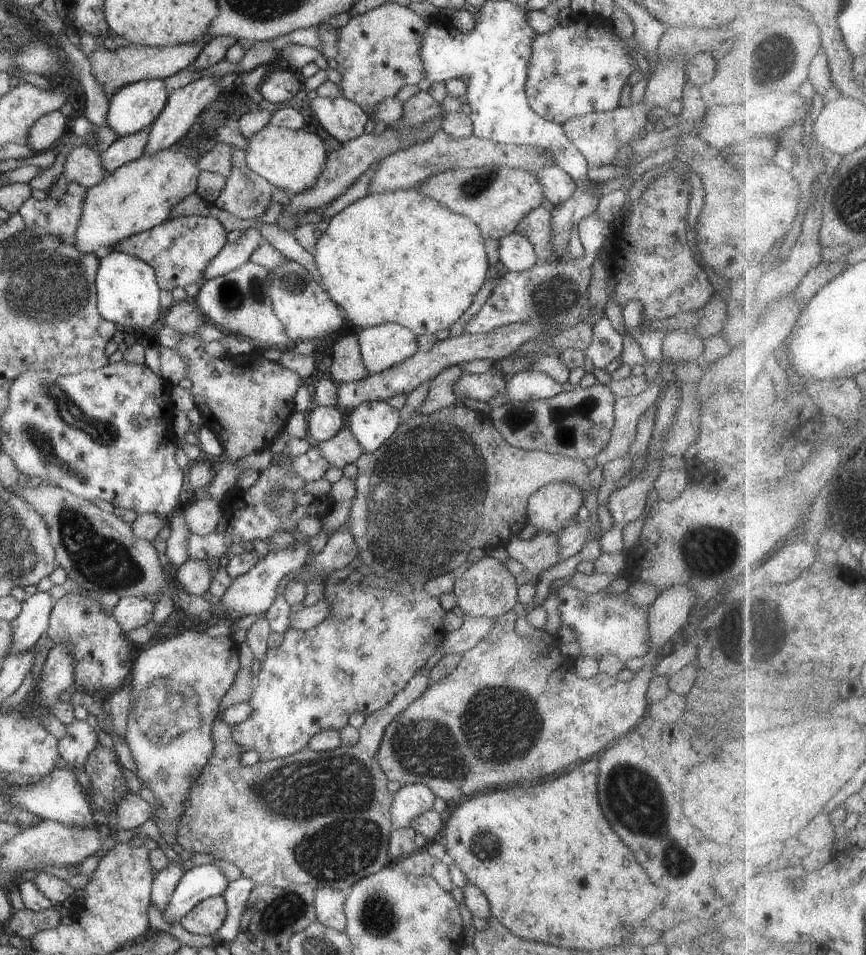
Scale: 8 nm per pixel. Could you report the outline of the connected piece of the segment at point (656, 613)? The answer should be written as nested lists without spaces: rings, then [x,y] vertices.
[[[688,583],[672,585],[658,594],[648,616],[651,650],[659,651],[676,632],[687,628],[690,610],[697,604],[696,598]]]

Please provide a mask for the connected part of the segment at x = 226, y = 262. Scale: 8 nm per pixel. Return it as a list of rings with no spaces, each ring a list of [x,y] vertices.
[[[248,228],[245,235],[238,242],[224,245],[224,248],[214,256],[206,265],[203,278],[205,281],[213,279],[234,269],[240,268],[249,261],[250,255],[265,241],[264,237],[256,228]]]

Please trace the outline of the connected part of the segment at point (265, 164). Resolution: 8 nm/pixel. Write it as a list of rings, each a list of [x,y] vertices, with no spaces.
[[[266,124],[262,130],[246,139],[248,148],[246,158],[248,166],[276,189],[290,193],[292,196],[310,190],[317,183],[327,165],[326,146],[321,137],[302,129],[292,130]]]

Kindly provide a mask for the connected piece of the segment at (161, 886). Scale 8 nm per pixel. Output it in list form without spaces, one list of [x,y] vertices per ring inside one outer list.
[[[168,861],[168,864],[154,874],[151,888],[151,903],[162,912],[169,903],[170,897],[178,884],[178,881],[184,876],[183,861]]]

